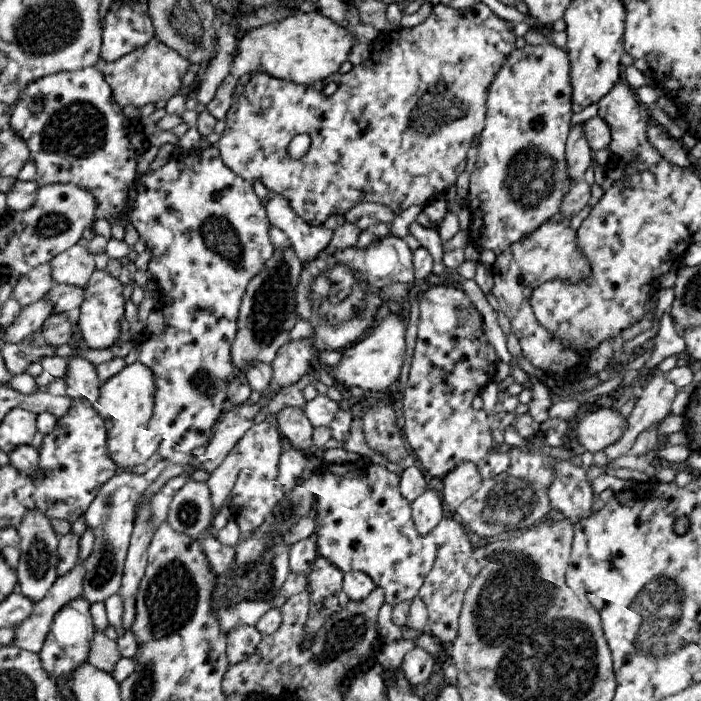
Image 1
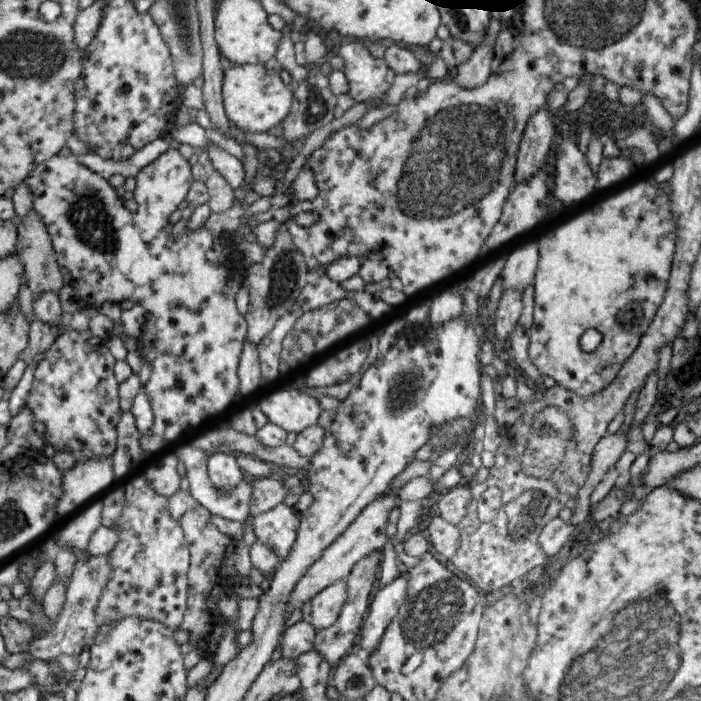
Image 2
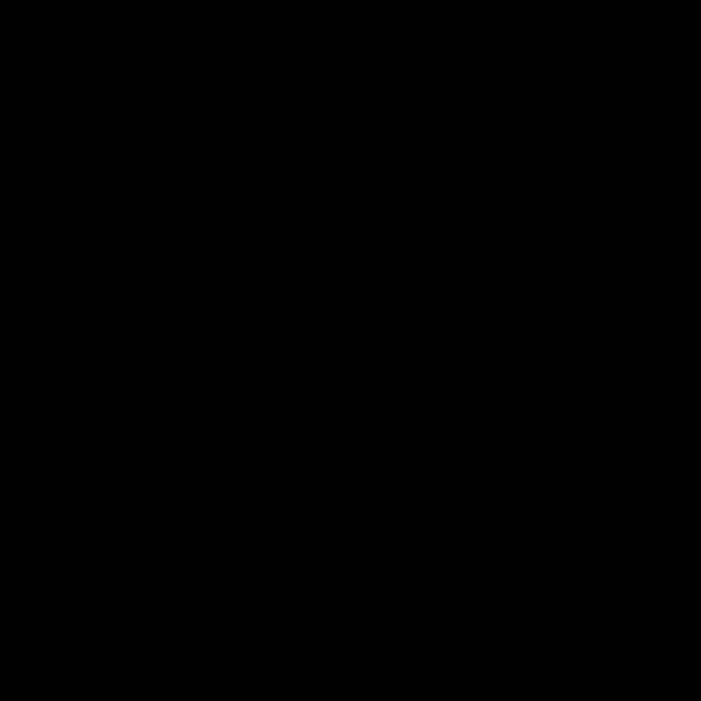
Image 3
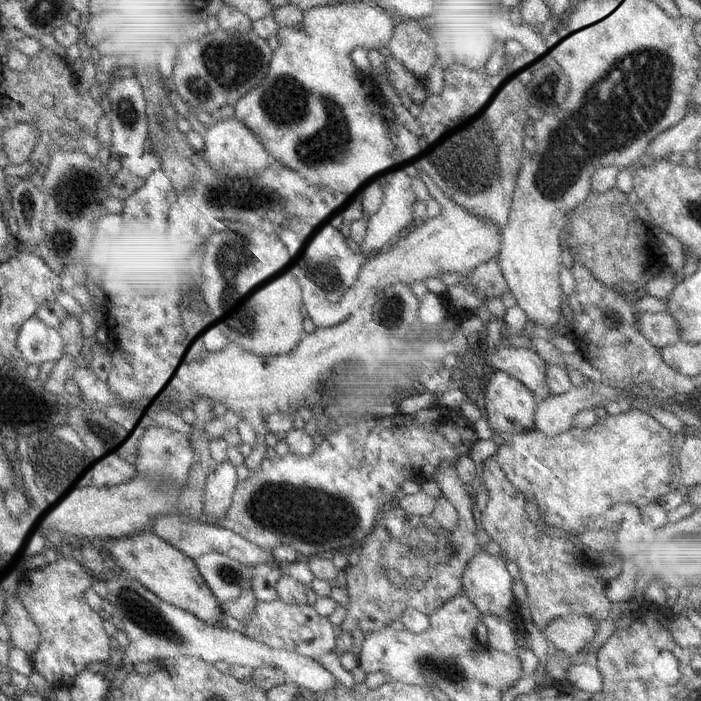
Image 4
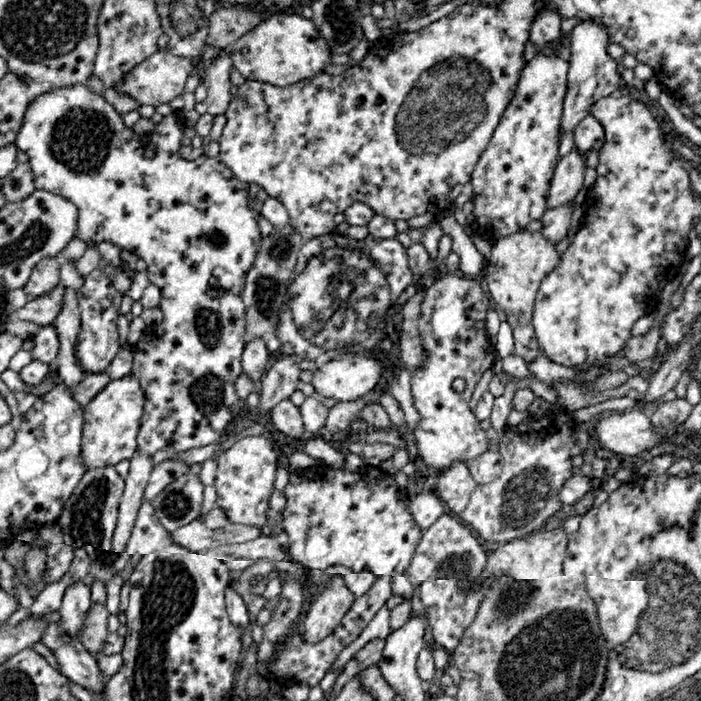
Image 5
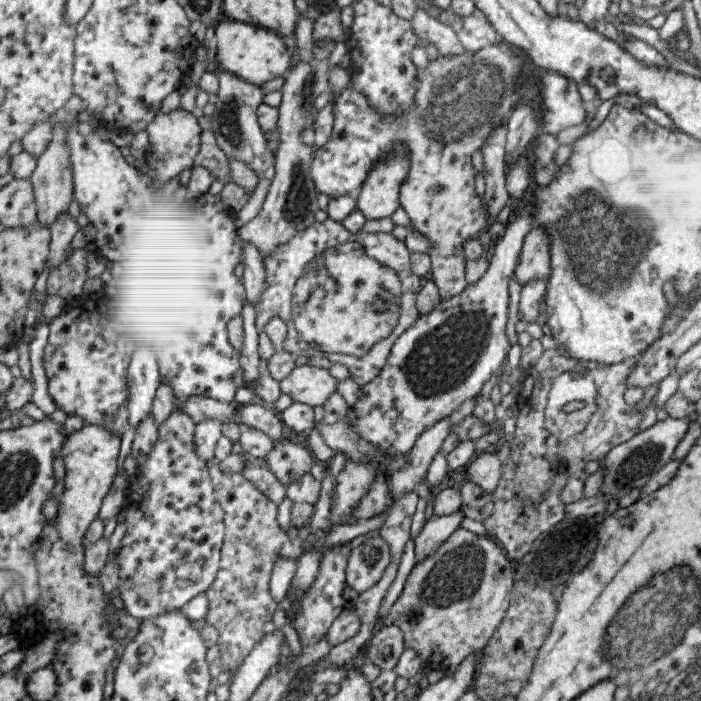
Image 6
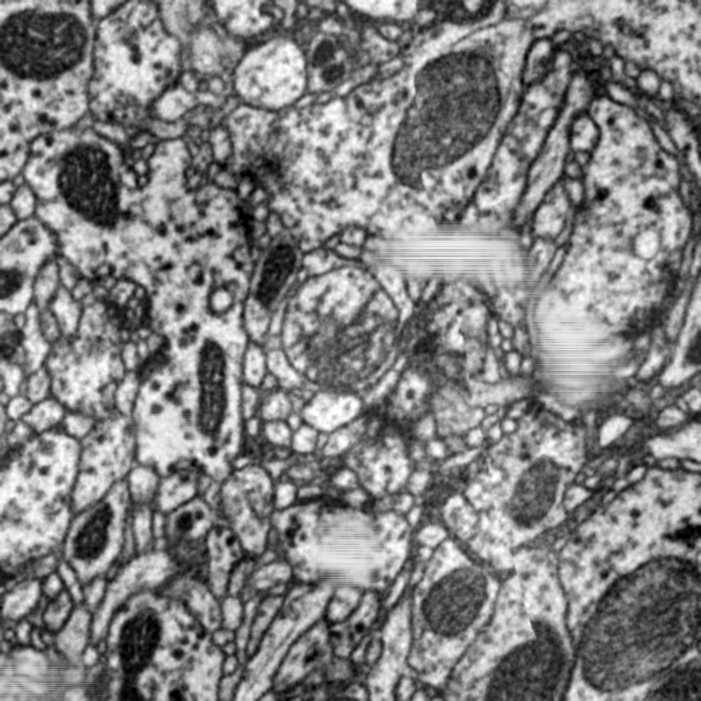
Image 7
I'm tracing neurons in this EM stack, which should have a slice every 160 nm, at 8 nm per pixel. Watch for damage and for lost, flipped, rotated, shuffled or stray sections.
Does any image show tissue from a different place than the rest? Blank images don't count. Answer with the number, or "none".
4

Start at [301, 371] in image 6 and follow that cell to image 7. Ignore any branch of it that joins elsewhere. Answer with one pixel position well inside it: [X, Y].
[326, 412]

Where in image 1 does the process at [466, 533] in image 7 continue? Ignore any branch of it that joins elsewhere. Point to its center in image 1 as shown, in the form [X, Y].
[463, 481]

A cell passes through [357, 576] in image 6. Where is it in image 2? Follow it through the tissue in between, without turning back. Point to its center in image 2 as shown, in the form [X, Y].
[325, 607]

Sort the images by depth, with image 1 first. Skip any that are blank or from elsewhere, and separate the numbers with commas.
1, 5, 7, 2, 6

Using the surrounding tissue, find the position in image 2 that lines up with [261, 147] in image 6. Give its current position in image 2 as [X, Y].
[250, 197]

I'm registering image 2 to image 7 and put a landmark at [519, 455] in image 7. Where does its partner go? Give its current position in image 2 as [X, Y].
[503, 488]

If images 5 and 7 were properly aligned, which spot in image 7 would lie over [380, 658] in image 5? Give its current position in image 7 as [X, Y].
[361, 683]

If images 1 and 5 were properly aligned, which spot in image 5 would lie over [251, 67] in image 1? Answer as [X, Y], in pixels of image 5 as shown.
[250, 70]

